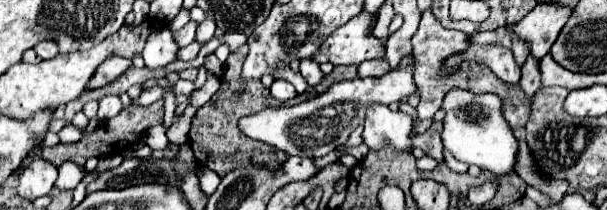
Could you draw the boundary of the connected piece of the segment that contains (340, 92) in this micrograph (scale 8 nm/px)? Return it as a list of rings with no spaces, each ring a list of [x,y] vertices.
[[[414,54],[402,56],[400,66],[392,68],[384,76],[378,78],[354,78],[346,82],[332,84],[324,94],[316,100],[306,100],[288,108],[264,108],[256,114],[244,116],[240,120],[240,130],[254,140],[262,140],[278,150],[284,150],[290,156],[306,156],[316,158],[332,152],[340,144],[348,140],[348,136],[364,122],[366,108],[370,104],[392,104],[400,100],[408,100],[418,88],[414,82]]]

